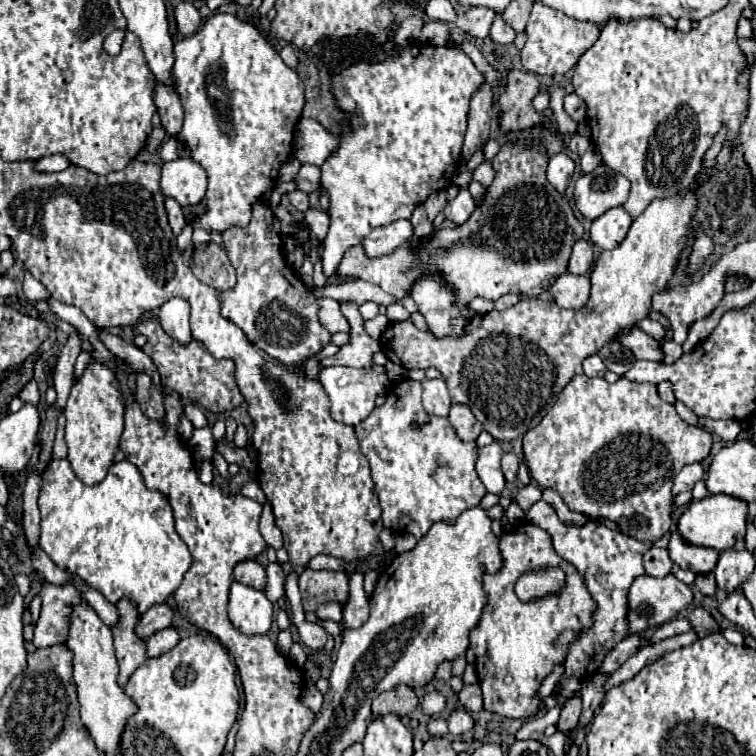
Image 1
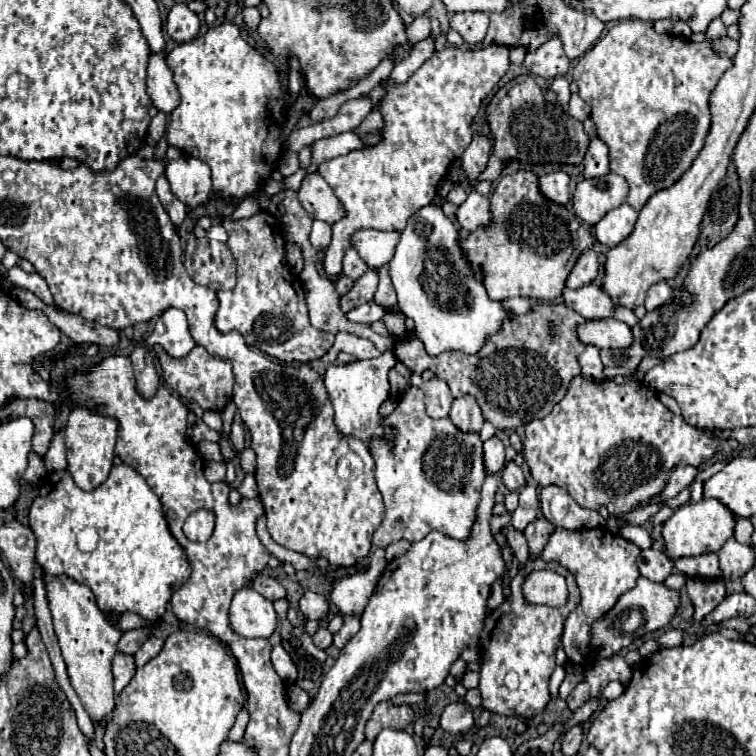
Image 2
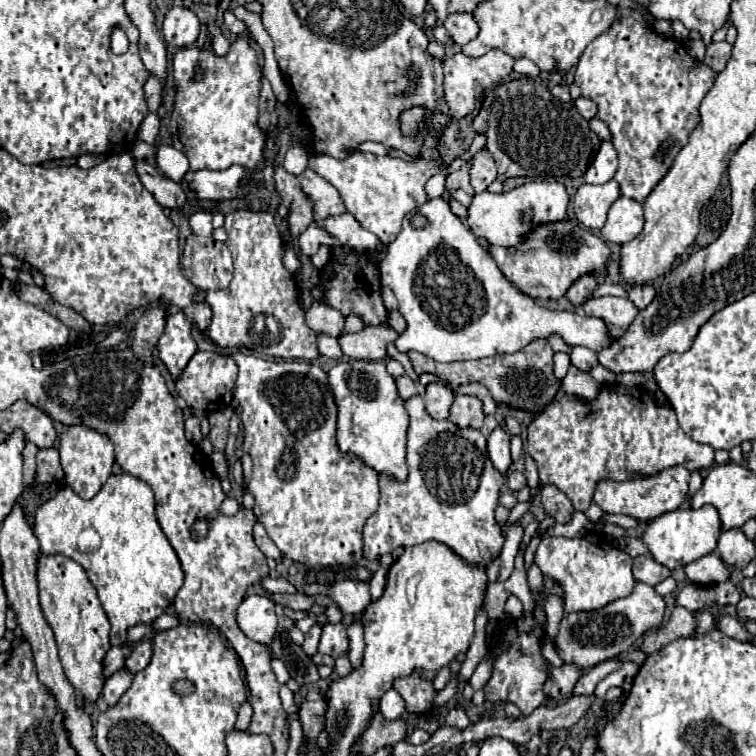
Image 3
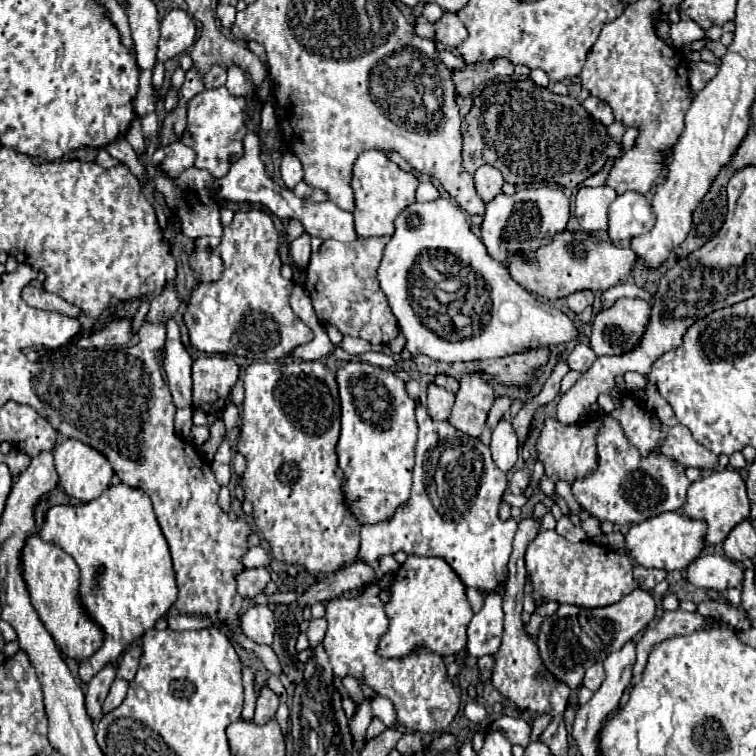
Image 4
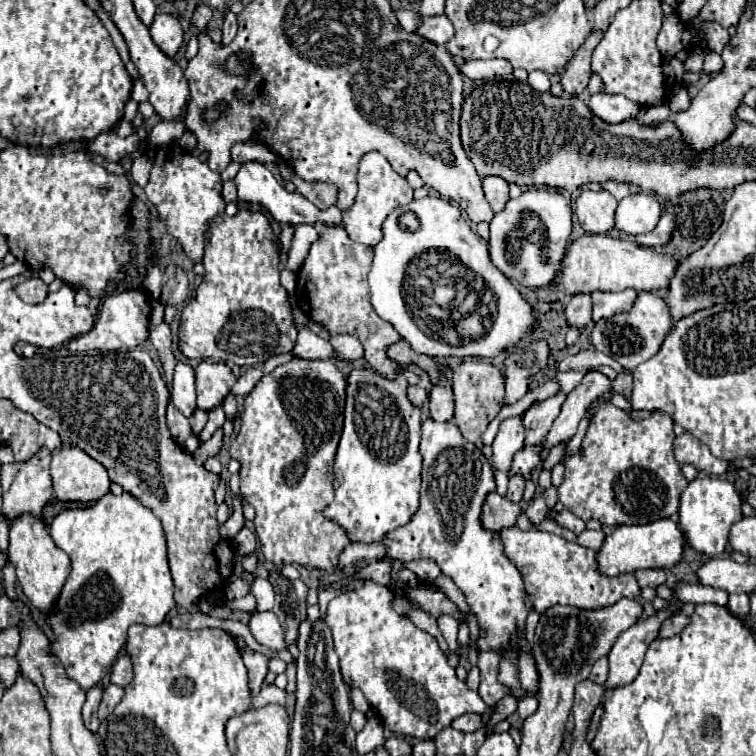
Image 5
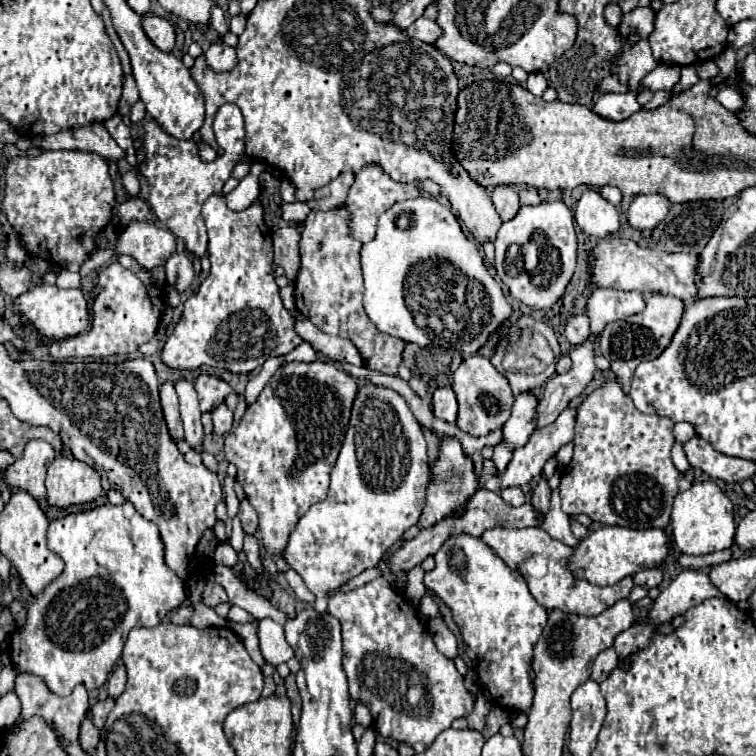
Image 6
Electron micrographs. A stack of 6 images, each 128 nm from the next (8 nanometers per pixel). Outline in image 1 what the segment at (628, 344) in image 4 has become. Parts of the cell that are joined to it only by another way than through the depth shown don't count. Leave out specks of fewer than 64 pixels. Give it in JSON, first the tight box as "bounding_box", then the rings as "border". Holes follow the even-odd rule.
{"bounding_box":[550,272,664,338],"border":[[[566,272],[564,276],[560,276],[560,280],[556,280],[556,284],[552,284],[550,294],[554,296],[558,306],[582,310],[590,298],[590,276],[572,276],[570,272]],[[648,318],[640,320],[640,322],[636,324],[636,328],[644,330],[644,332],[646,332],[648,336],[652,336],[652,338],[660,338],[660,336],[664,334],[664,328],[662,328],[662,324],[658,324],[658,322],[652,322],[652,320],[648,320]]]}

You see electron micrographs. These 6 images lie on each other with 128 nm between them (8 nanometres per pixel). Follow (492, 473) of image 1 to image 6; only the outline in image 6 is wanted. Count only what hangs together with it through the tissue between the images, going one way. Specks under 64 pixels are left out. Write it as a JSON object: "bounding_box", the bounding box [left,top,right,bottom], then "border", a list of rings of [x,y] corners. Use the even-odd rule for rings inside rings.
{"bounding_box":[494,392,540,472],"border":[[[522,392],[516,396],[512,416],[508,418],[508,424],[504,424],[504,442],[494,448],[494,464],[498,472],[504,472],[504,468],[510,462],[510,456],[516,448],[524,446],[532,432],[536,430],[536,420],[538,420],[538,406],[540,398],[534,392]]]}

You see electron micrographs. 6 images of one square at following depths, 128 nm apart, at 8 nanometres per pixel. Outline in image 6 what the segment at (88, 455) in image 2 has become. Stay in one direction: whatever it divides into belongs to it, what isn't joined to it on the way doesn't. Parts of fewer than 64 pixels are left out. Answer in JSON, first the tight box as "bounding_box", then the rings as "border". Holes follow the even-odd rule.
{"bounding_box":[46,458,102,508],"border":[[[56,458],[48,466],[46,502],[56,508],[92,502],[102,494],[100,476],[74,458]]]}

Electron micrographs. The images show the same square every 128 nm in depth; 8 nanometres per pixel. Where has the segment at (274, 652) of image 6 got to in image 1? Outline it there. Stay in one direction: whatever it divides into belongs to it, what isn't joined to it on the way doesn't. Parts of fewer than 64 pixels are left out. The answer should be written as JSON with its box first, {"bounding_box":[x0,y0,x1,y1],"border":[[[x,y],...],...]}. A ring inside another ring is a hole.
{"bounding_box":[228,582,274,636],"border":[[[234,582],[228,602],[230,622],[246,636],[268,634],[274,618],[272,602],[256,588]]]}

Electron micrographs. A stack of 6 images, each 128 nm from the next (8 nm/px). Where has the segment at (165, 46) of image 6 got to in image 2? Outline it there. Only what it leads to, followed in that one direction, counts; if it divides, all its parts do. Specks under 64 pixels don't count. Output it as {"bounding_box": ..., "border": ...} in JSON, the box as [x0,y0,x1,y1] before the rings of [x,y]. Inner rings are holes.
{"bounding_box":[166,2,200,44],"border":[[[184,2],[176,4],[170,10],[168,20],[166,20],[166,32],[174,42],[178,44],[188,42],[198,36],[198,30],[200,30],[200,20],[192,10],[188,10]]]}

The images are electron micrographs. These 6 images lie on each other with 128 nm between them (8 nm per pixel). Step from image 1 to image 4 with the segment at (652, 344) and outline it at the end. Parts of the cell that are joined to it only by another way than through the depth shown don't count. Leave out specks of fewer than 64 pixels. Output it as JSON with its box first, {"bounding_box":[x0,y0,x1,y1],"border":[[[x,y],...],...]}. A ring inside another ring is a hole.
{"bounding_box":[378,198,576,362],"border":[[[436,198],[432,202],[414,202],[396,216],[394,224],[396,232],[386,244],[378,266],[378,282],[392,314],[400,324],[406,338],[406,350],[410,354],[424,354],[440,362],[474,362],[502,358],[538,346],[566,344],[576,336],[576,326],[564,312],[534,298],[512,280],[504,264],[488,256],[482,240],[470,230],[466,212],[452,200]],[[444,280],[456,280],[460,290],[440,290],[436,284]]]}

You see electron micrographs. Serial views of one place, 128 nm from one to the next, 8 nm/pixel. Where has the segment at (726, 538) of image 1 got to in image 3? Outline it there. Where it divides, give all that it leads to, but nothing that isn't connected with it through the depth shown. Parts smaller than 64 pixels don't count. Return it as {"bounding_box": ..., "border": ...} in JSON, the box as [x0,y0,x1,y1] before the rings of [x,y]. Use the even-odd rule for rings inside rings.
{"bounding_box":[642,506,722,570],"border":[[[704,506],[700,510],[674,510],[674,512],[666,512],[654,520],[650,520],[646,524],[646,528],[642,530],[642,542],[648,548],[648,554],[662,566],[674,570],[678,566],[686,566],[710,552],[716,550],[716,542],[718,536],[722,534],[720,528],[720,518],[716,508],[712,506]]]}

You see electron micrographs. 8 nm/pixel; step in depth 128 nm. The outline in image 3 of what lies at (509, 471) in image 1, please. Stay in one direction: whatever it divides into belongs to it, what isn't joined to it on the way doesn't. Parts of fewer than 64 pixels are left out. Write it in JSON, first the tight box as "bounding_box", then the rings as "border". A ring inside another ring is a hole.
{"bounding_box":[508,470,526,492],"border":[[[514,470],[514,472],[510,472],[510,474],[508,474],[508,488],[510,488],[512,492],[522,490],[524,486],[526,486],[526,478],[524,478],[524,474],[522,474],[522,472]]]}

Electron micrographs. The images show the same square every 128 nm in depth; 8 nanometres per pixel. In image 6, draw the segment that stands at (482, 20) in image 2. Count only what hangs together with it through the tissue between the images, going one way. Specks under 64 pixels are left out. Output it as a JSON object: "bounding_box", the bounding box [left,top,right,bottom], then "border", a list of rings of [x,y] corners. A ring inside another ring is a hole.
{"bounding_box":[406,18,440,44],"border":[[[418,18],[408,30],[406,30],[406,36],[410,36],[412,40],[420,40],[420,42],[428,42],[432,44],[438,36],[440,36],[440,26],[434,22],[434,20],[428,20],[428,18]]]}

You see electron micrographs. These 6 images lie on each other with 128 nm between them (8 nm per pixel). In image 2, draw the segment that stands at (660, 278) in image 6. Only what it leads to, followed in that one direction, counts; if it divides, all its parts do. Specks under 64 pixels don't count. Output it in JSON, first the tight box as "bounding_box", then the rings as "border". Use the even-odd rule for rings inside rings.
{"bounding_box":[462,172,594,300],"border":[[[518,172],[500,178],[492,192],[492,228],[478,228],[462,244],[468,260],[482,266],[488,296],[508,300],[526,296],[530,300],[556,300],[564,282],[584,250],[594,248],[594,238],[564,206],[544,200],[538,192],[538,176]],[[572,258],[572,268],[566,268]]]}

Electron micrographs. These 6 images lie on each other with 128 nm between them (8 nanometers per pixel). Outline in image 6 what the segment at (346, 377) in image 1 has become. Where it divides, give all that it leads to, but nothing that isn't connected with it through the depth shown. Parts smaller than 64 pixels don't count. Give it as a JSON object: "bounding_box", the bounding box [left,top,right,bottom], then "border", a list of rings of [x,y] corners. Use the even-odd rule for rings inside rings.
{"bounding_box":[284,386,430,612],"border":[[[362,386],[354,400],[350,426],[340,456],[332,466],[328,496],[326,500],[314,504],[298,520],[296,528],[288,538],[288,546],[284,548],[286,564],[302,576],[306,588],[316,596],[316,612],[326,612],[328,600],[338,592],[340,586],[362,574],[366,568],[378,566],[386,558],[386,554],[402,540],[404,532],[410,526],[418,524],[426,504],[428,474],[430,468],[426,456],[426,440],[406,400],[398,392],[384,386]]]}

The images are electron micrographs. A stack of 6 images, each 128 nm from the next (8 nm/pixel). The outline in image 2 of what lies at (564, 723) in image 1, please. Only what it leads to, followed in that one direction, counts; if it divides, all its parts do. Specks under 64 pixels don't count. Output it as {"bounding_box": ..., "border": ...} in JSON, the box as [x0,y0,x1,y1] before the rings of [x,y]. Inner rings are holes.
{"bounding_box":[566,680,590,712],"border":[[[582,680],[582,682],[578,682],[578,684],[574,686],[574,690],[568,694],[566,704],[568,704],[568,708],[574,712],[574,710],[580,708],[588,698],[590,698],[590,688],[588,688],[588,682]]]}

